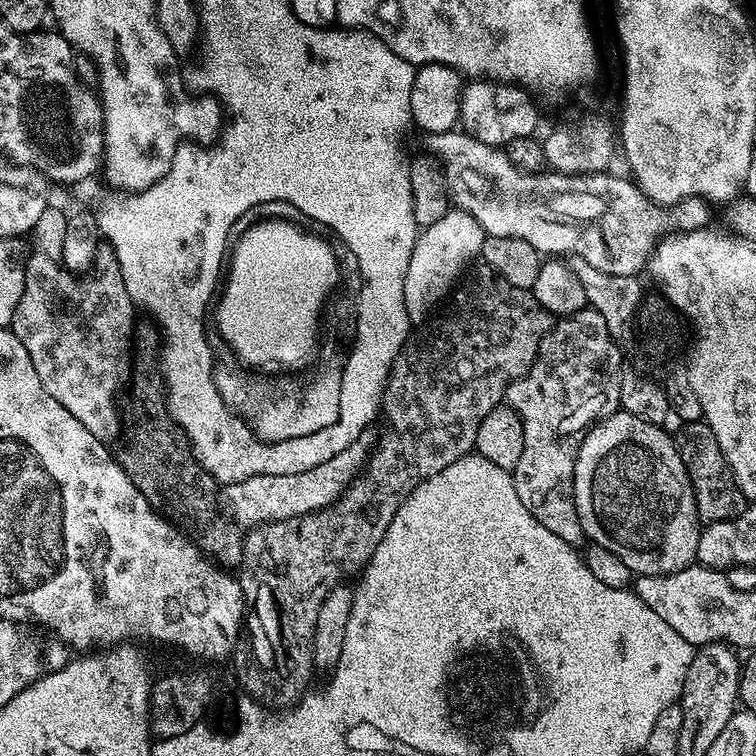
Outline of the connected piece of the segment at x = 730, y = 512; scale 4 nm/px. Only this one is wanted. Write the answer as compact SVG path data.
M703 420L681 423L679 427L680 433L674 436L676 449L682 458L682 466L686 466L692 492L696 495L696 513L700 516L701 525L738 518L748 509L750 501L732 477L730 466L722 454L722 446L718 446L718 438L714 438L714 430L710 430L710 426Z

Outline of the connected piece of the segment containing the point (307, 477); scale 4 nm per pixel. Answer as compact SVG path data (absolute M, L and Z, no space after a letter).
M371 427L363 428L346 450L338 450L334 458L326 458L326 462L318 462L318 466L310 466L310 470L302 470L298 474L249 474L242 482L225 484L218 492L219 507L240 530L261 528L263 524L293 520L295 516L306 516L309 512L333 507L367 469L369 457L378 444L378 436L376 438L372 431Z

